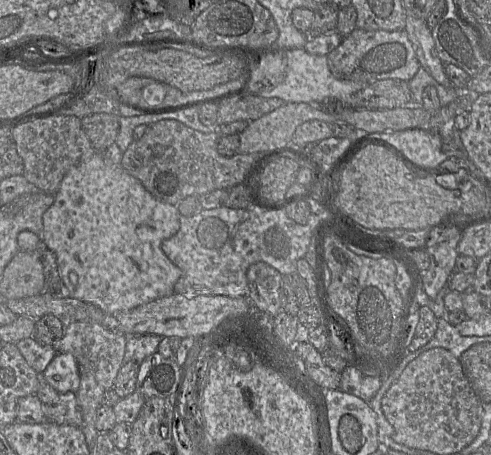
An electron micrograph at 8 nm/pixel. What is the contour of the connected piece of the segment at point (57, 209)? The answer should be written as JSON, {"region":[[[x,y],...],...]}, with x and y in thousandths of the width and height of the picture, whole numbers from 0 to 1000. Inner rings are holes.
{"region":[[[196,332],[185,345],[171,347],[163,358],[147,367],[126,393],[118,418],[110,426],[108,448],[88,470],[84,523],[94,543],[114,563],[118,593],[130,626],[130,644],[141,653],[187,668],[218,690],[232,690],[267,681],[318,657],[354,646],[354,629],[369,609],[371,596],[338,563],[328,545],[328,536],[334,527],[348,523],[363,510],[367,499],[365,479],[367,466],[360,453],[316,435],[297,418],[287,398],[265,385],[246,360],[234,363],[218,356],[210,338]]]}

